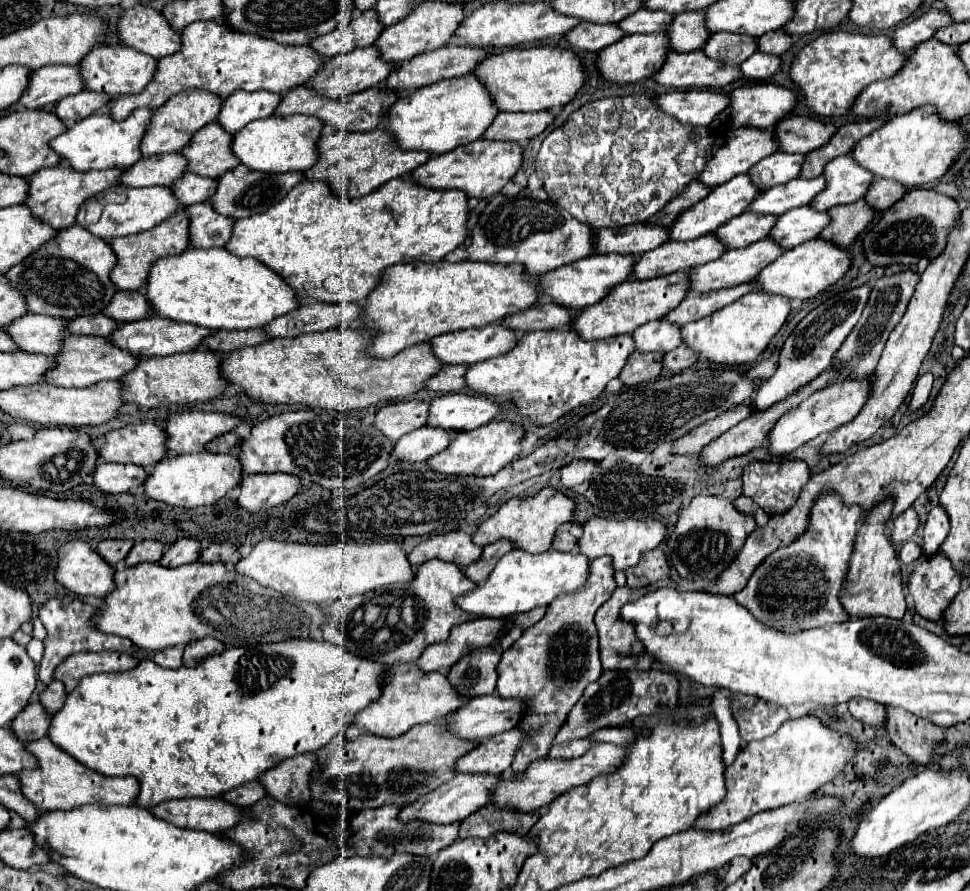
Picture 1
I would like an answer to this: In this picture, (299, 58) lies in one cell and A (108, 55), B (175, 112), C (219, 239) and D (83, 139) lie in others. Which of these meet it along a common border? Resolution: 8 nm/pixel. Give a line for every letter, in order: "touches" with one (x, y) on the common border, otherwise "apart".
A: touches (143, 88)
B: touches (191, 89)
C: apart
D: touches (131, 113)

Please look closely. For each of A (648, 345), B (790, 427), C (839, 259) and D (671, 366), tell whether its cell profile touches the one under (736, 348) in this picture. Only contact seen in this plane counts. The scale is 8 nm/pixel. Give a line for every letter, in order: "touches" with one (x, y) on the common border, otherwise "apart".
A: touches (682, 335)
B: apart
C: touches (774, 293)
D: touches (692, 349)

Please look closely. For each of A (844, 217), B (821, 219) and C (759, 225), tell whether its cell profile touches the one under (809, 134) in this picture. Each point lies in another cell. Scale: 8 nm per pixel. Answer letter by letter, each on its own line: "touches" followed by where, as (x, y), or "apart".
A: apart
B: apart
C: apart

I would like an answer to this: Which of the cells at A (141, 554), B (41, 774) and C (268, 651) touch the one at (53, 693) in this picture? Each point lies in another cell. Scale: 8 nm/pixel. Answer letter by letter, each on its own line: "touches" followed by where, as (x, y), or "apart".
A: apart
B: apart
C: touches (63, 704)

